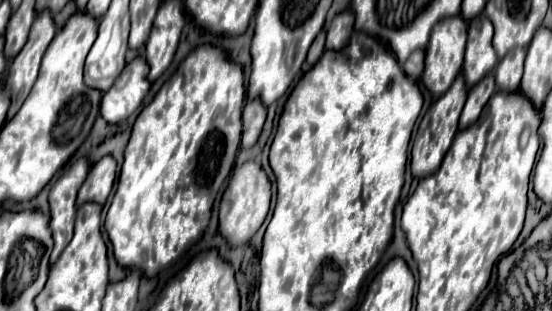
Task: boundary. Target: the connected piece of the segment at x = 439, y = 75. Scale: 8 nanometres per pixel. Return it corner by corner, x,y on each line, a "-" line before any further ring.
448,17
432,29
430,45
426,47
426,69
422,83
434,95
434,99
442,97
460,75
466,29
468,23
462,17

